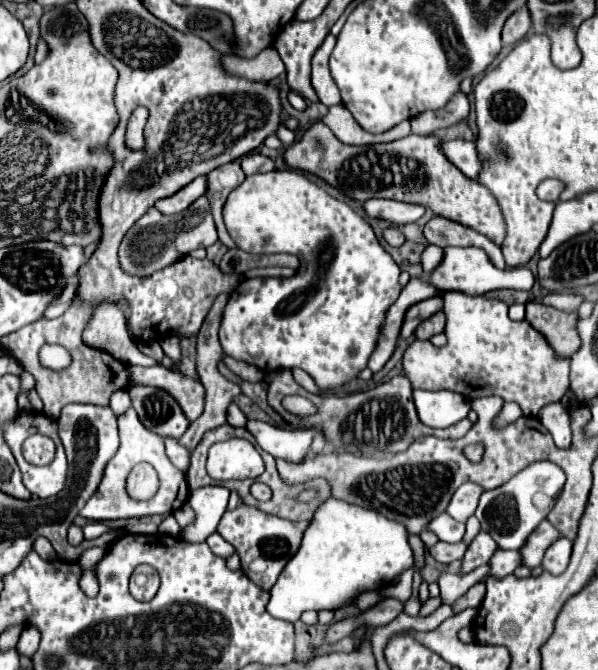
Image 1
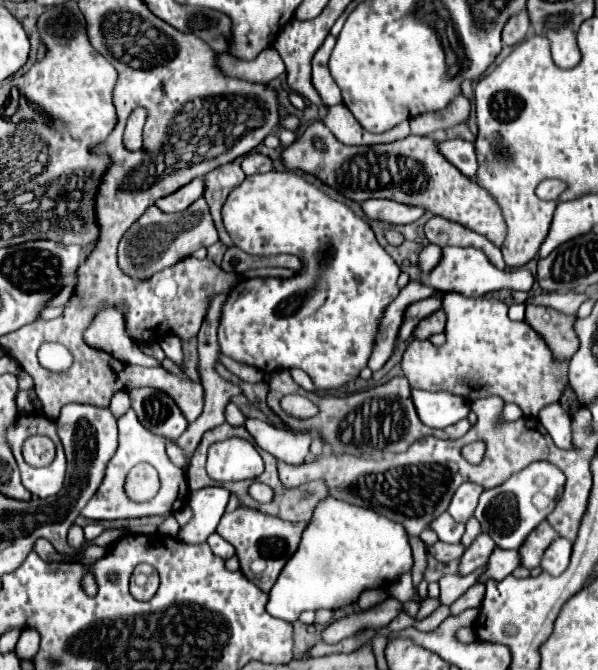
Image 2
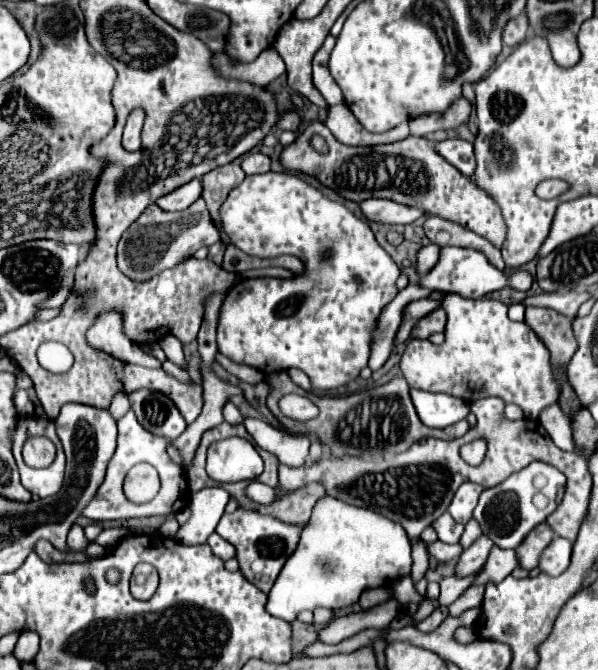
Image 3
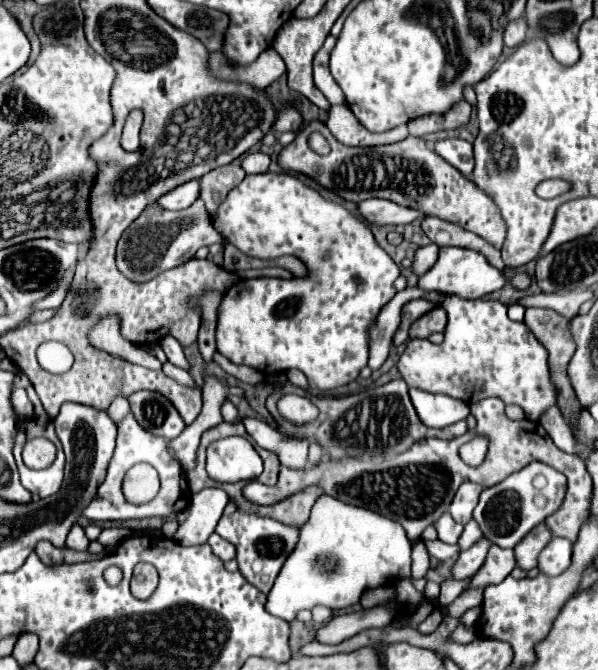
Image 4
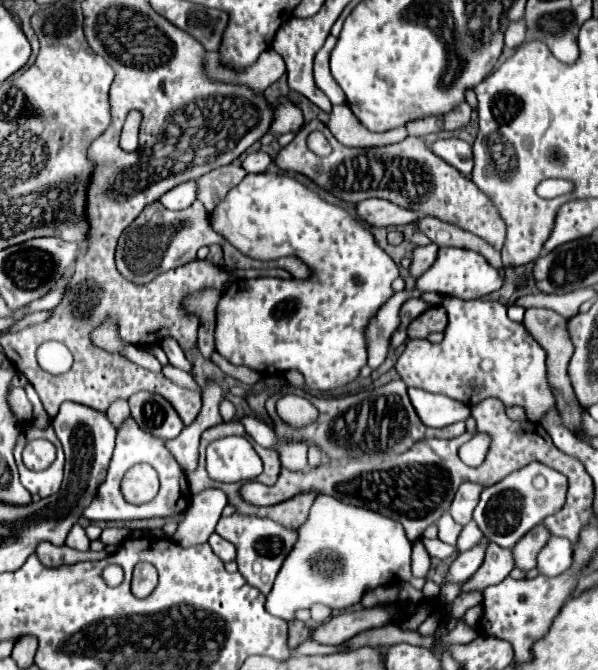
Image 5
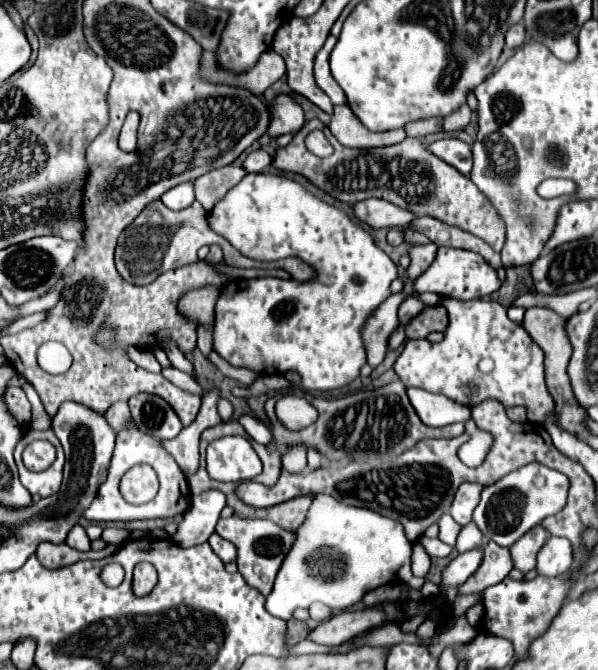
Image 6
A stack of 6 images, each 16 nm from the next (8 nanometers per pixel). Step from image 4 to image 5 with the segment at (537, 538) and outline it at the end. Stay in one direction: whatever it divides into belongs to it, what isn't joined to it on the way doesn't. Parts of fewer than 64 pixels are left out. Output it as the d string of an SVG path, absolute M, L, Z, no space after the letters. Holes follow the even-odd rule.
M538 524L536 528L532 528L532 532L528 532L528 536L524 536L524 540L520 540L520 544L516 544L516 548L512 548L512 552L516 556L516 566L524 572L536 568L538 552L546 546L550 536L552 534L544 524Z

